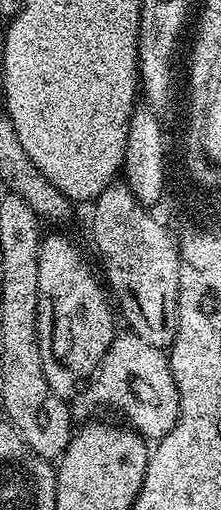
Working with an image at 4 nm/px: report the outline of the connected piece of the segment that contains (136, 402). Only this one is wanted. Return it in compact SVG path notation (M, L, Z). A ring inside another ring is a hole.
M115 334L101 367L89 384L90 391L98 399L111 399L126 414L125 422L143 439L157 441L163 439L178 420L176 381L172 377L170 361L163 348L142 341L136 334L125 334Z

